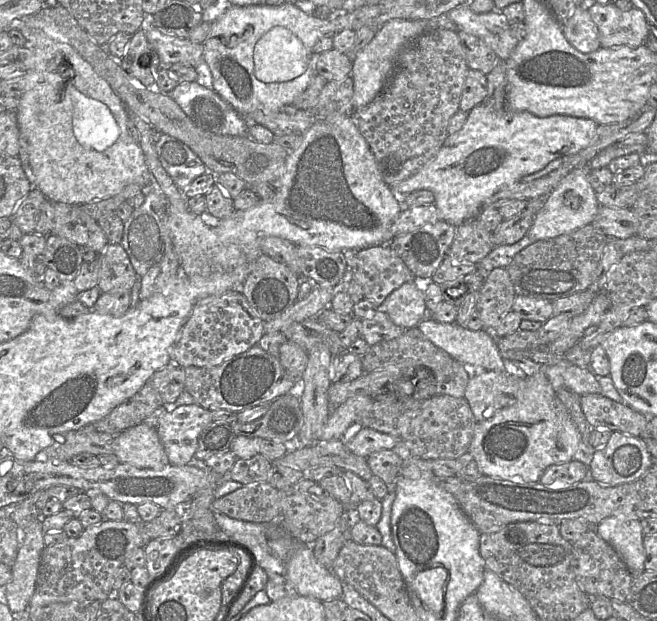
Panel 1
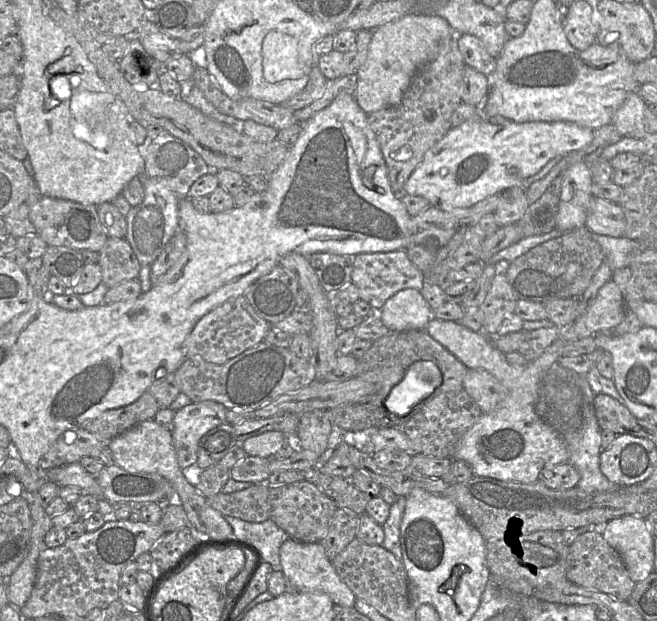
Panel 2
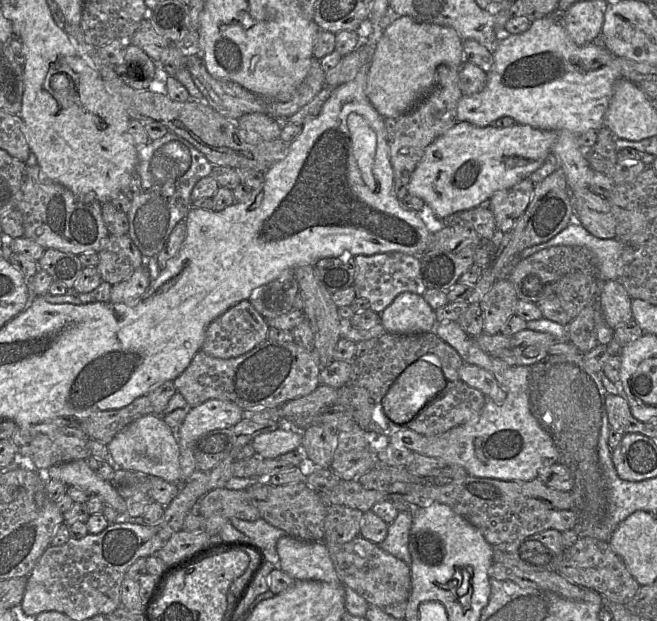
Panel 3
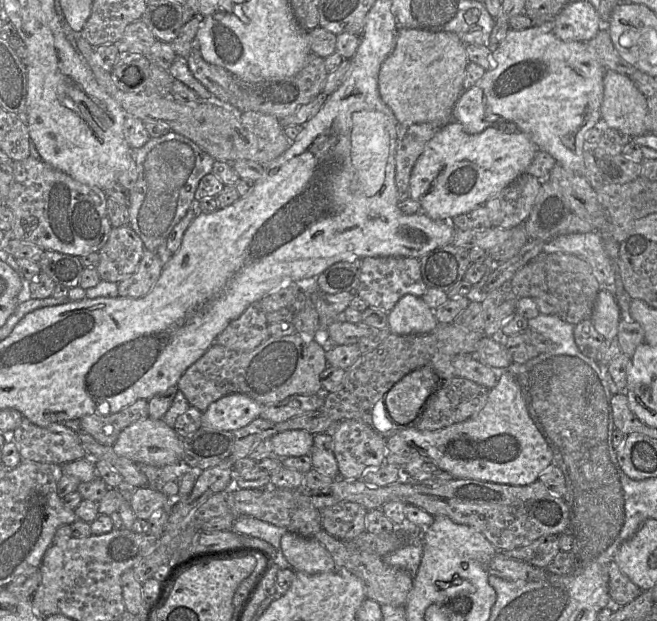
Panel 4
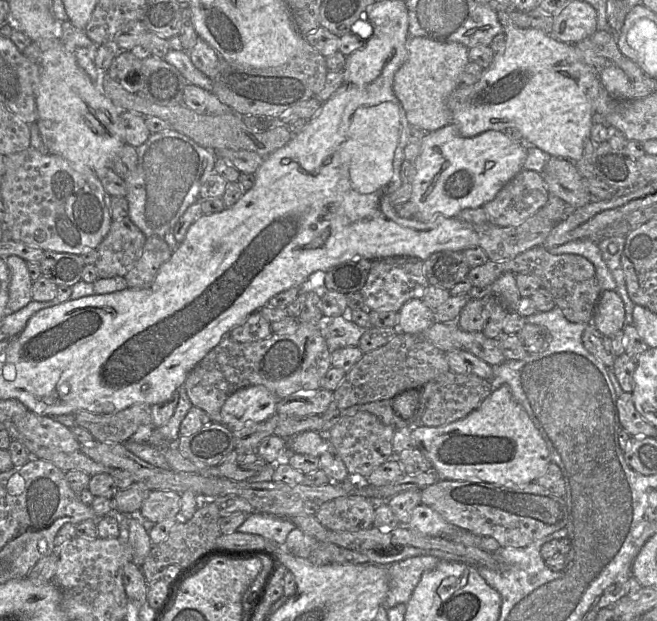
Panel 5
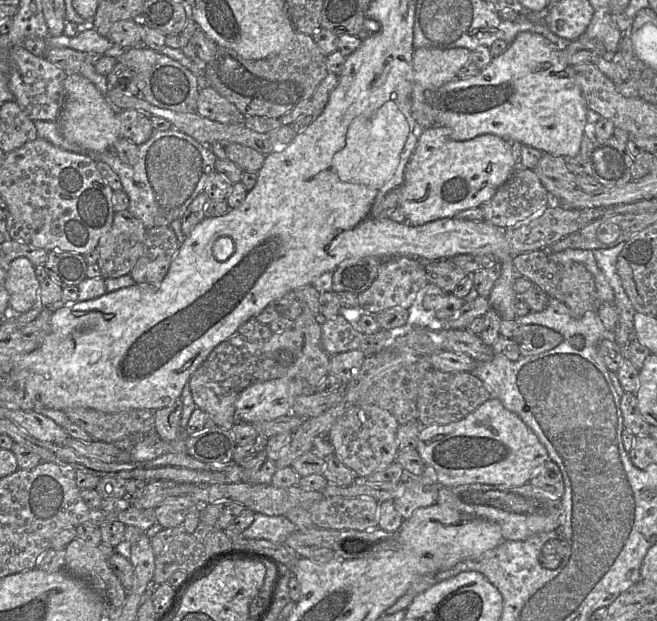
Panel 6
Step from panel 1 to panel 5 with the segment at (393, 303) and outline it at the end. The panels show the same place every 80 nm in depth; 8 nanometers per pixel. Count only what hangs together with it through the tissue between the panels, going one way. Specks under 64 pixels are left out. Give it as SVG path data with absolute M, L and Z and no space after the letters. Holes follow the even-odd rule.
M410 299L399 310L398 330L405 334L419 334L434 323L434 310L422 299Z

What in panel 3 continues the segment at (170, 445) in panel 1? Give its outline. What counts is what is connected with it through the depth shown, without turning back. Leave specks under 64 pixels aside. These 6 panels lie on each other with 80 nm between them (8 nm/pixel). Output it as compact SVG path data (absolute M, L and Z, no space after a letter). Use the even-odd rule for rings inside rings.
M218 399L189 408L177 434L183 482L196 471L194 447L198 439L216 429L232 428L243 419L243 412L234 402Z

